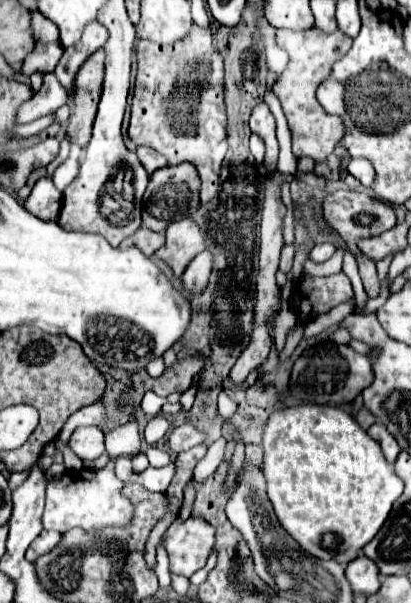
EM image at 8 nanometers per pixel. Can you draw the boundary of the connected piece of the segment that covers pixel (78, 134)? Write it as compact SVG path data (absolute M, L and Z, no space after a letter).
M103 49L95 51L95 55L91 55L87 63L83 63L79 75L75 77L75 103L71 105L71 117L65 125L65 137L69 139L69 143L79 145L81 149L85 149L91 139L91 127L103 89L103 61Z

